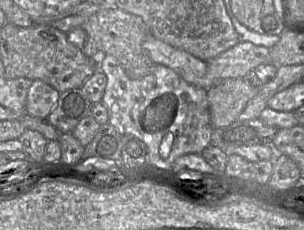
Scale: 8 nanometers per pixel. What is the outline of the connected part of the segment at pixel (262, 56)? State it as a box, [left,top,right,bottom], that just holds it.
[207,41,272,80]

